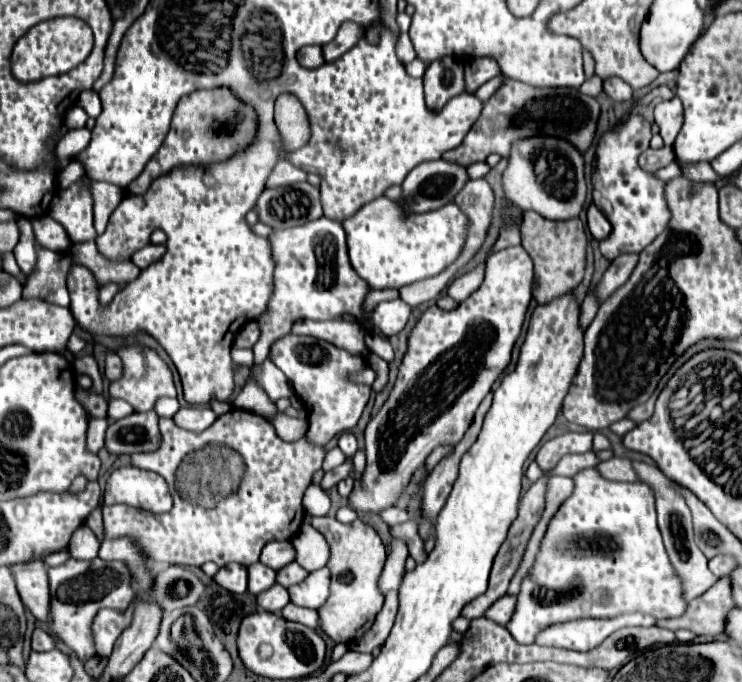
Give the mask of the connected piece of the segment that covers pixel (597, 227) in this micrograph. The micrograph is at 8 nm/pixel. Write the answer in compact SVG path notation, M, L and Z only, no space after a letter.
M590 204L588 206L588 230L590 230L590 234L596 238L596 240L604 240L608 234L610 234L610 230L612 230L612 226L610 226L610 222L604 218L604 214L596 208L596 204Z

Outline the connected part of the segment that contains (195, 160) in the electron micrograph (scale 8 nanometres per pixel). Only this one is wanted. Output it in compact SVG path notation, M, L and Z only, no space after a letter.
M216 88L216 90L196 90L188 96L184 96L176 112L172 116L172 126L162 142L160 150L156 152L156 158L152 158L142 174L132 180L126 188L128 194L144 194L148 186L152 184L154 178L160 174L170 172L176 166L186 166L186 164L210 164L210 162L222 162L230 158L232 154L244 150L254 142L256 134L256 112L252 106L240 102L230 90L226 88Z

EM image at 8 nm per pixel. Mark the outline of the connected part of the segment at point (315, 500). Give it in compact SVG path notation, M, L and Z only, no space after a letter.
M310 484L304 494L304 508L312 516L326 516L330 510L330 498L318 484Z

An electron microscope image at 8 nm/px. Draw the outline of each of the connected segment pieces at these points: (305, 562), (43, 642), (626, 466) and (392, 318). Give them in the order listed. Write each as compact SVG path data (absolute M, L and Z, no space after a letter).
M304 524L290 542L296 548L296 562L304 570L312 572L312 570L326 566L330 552L328 552L328 544L326 544L324 536L318 530Z
M34 628L32 632L32 650L36 652L48 652L54 648L54 640L48 632L44 632L42 628Z
M612 456L608 462L600 462L598 470L604 478L616 480L616 482L638 482L638 476L632 470L632 464L628 458Z
M400 298L398 300L392 300L392 302L380 302L376 306L376 310L372 312L372 324L386 336L394 336L398 334L406 322L408 322L408 316L410 316L410 306L406 302L402 302Z

